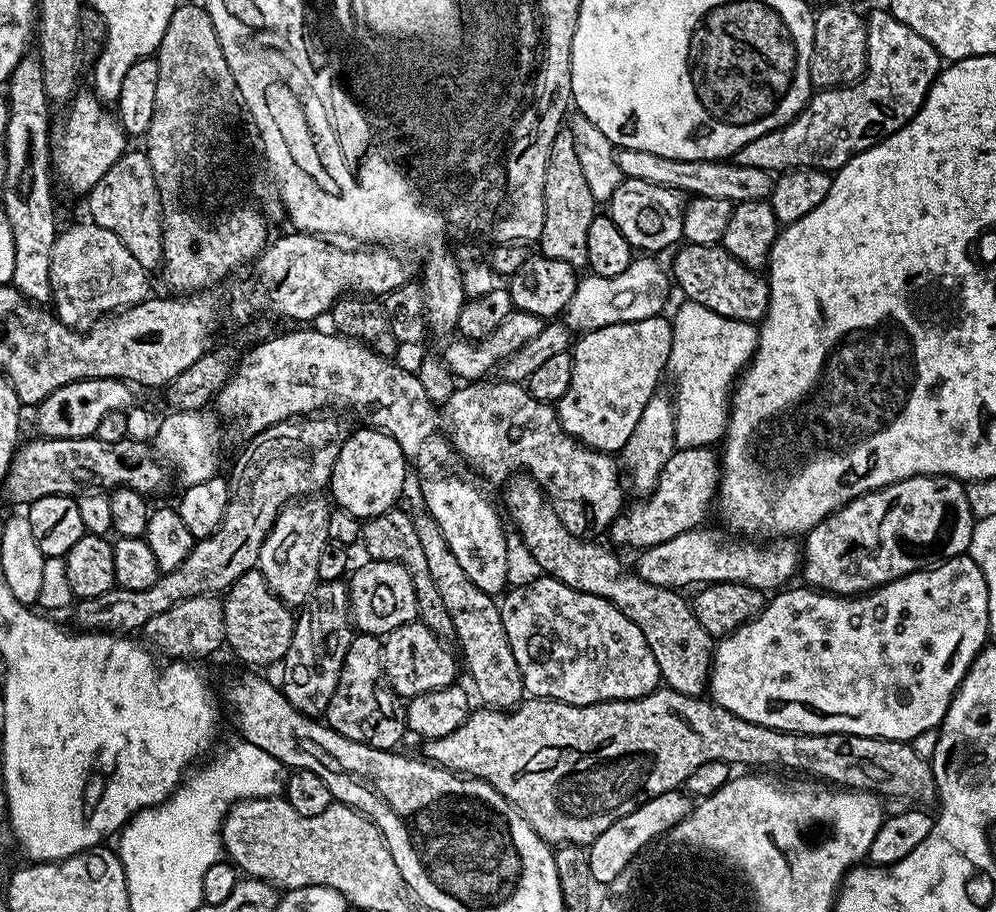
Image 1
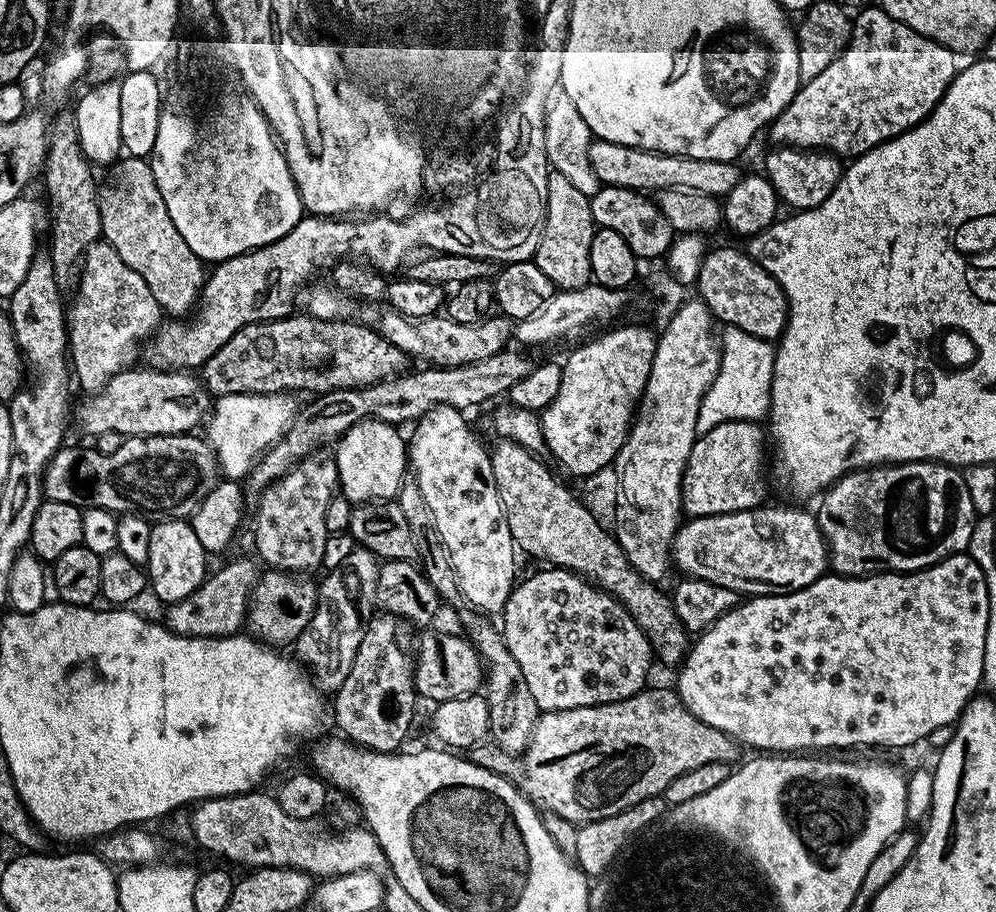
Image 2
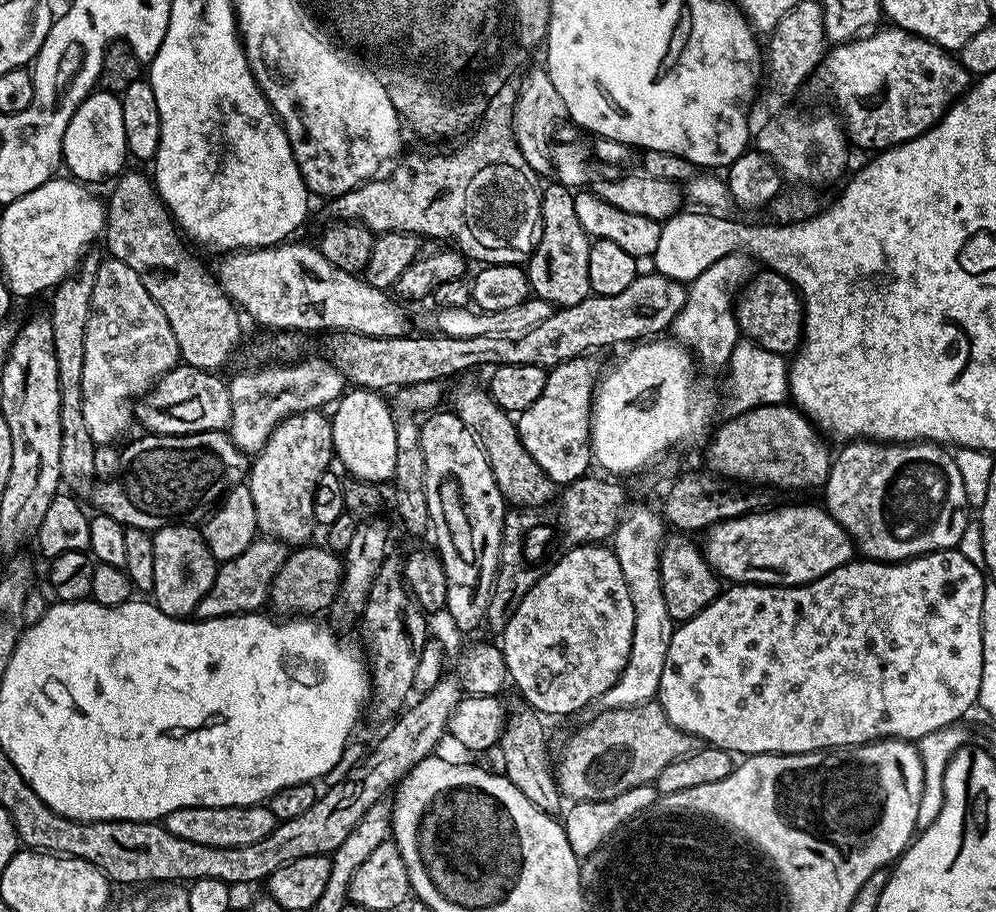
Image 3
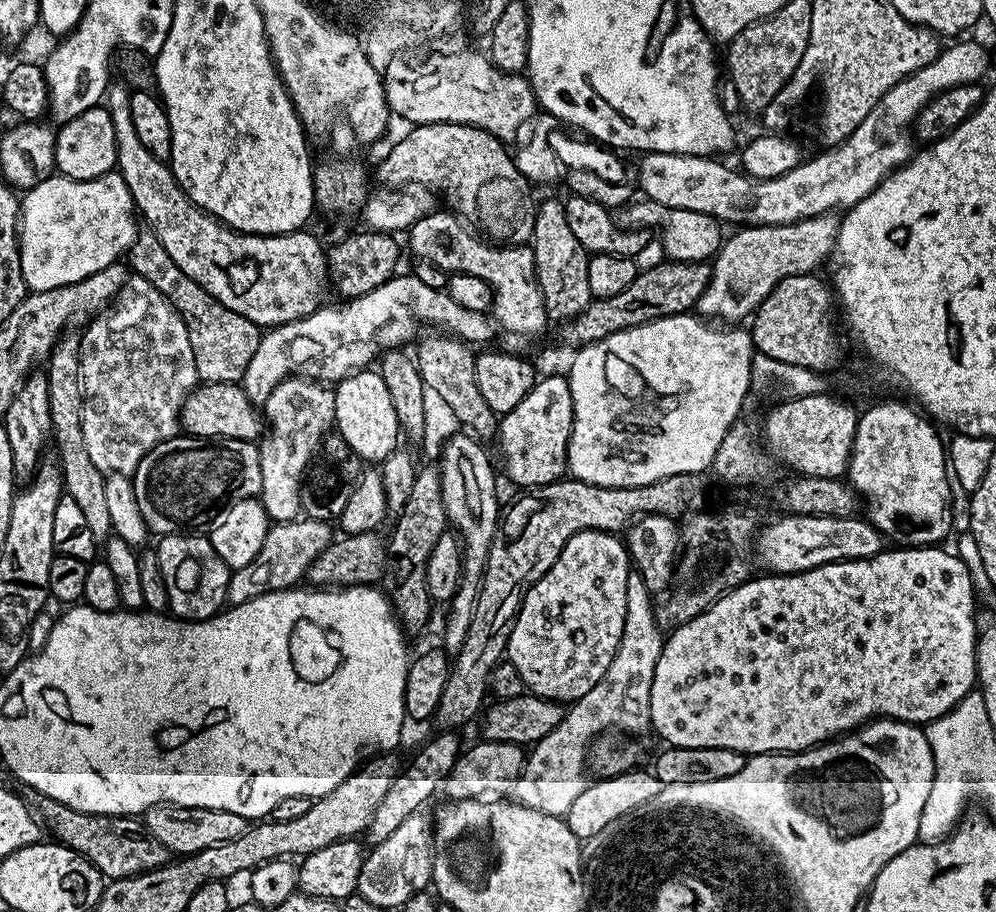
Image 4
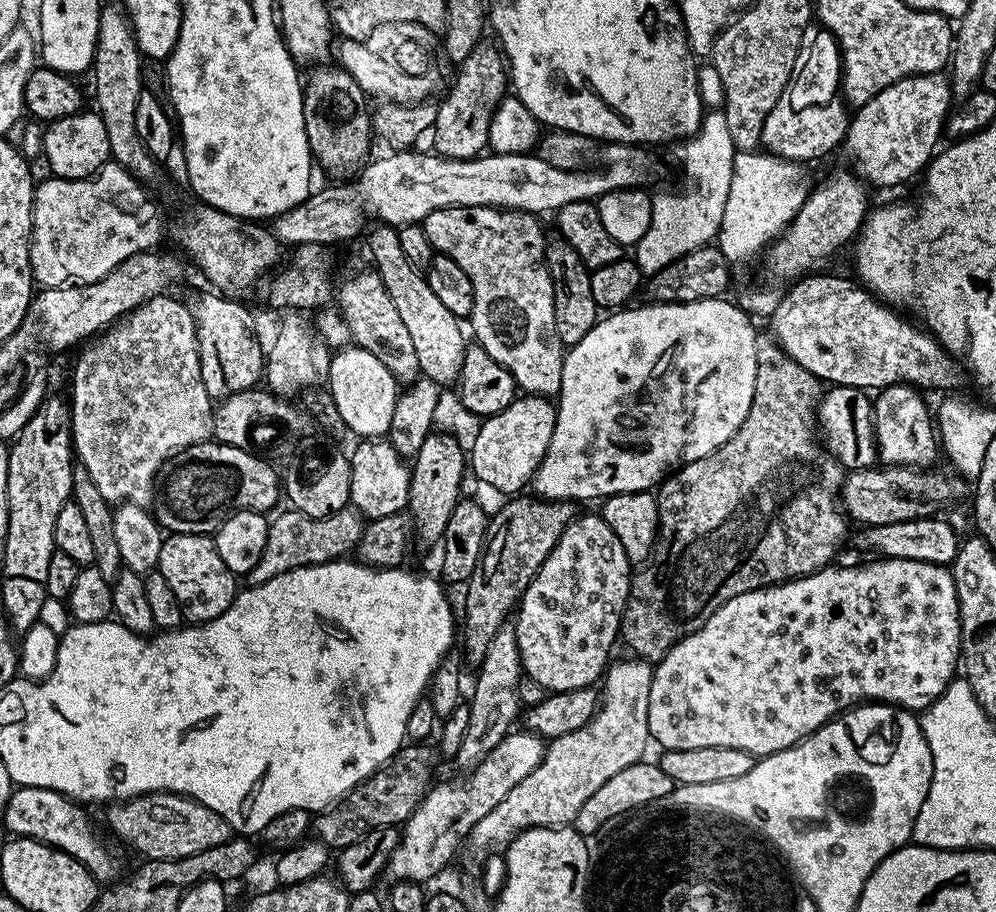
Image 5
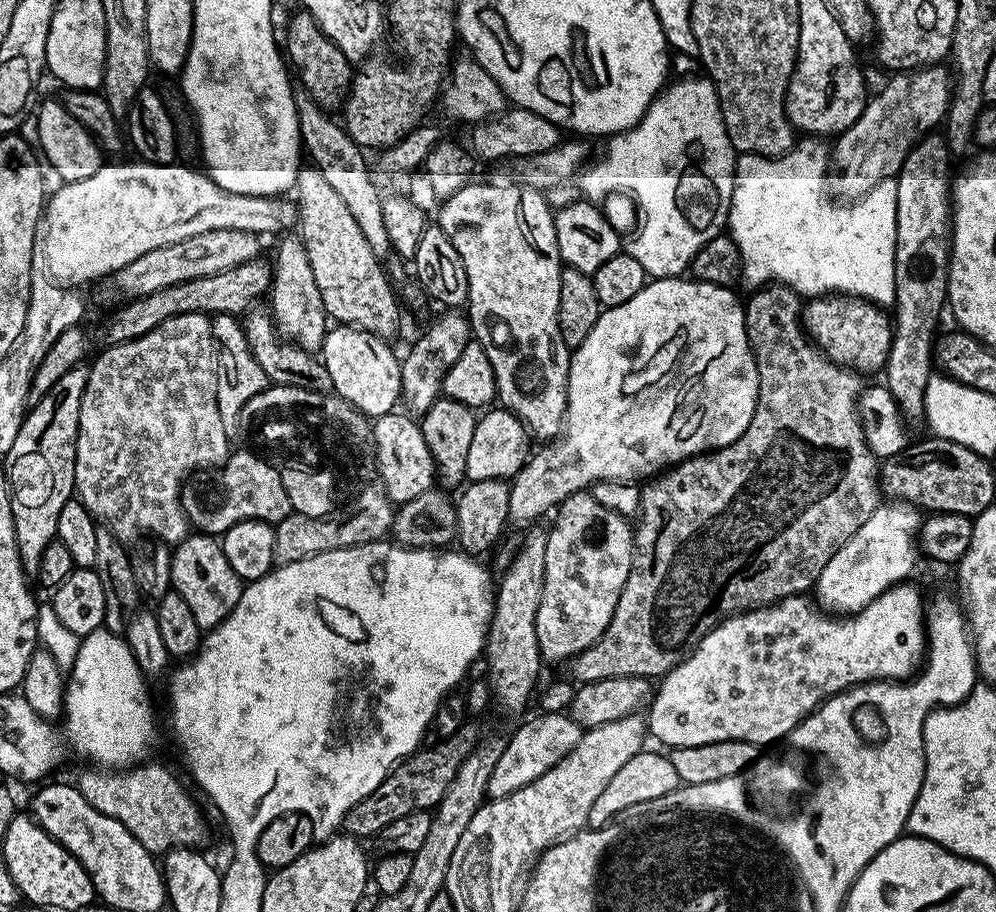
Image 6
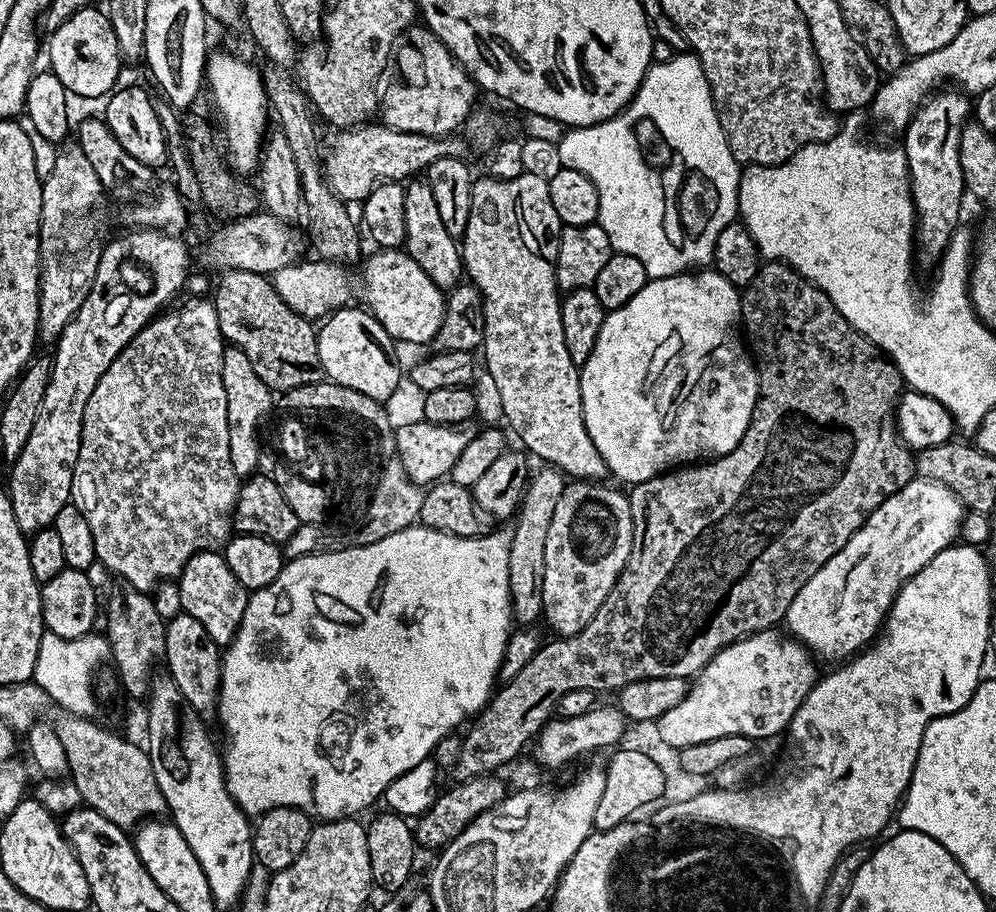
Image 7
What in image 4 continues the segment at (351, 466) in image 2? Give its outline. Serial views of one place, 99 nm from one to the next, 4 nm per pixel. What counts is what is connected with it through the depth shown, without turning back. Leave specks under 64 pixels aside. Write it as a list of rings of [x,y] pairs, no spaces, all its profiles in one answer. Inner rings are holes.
[[[376,370],[353,372],[335,385],[336,421],[335,431],[353,448],[364,462],[383,462],[398,446],[402,433],[395,416],[386,382]]]

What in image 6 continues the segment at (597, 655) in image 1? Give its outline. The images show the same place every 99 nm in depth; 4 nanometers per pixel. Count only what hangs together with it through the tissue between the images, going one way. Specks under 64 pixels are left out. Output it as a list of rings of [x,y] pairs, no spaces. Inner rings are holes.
[[[588,490],[567,496],[555,509],[555,516],[552,528],[547,529],[546,582],[536,633],[545,661],[568,662],[598,643],[612,621],[618,594],[622,594],[630,574],[634,528],[619,512],[602,506]]]

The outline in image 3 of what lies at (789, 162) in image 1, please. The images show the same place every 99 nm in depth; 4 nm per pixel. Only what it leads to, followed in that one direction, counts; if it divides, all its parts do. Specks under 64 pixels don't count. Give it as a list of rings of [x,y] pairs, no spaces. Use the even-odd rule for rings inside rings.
[[[895,26],[877,27],[875,30],[857,38],[849,40],[846,44],[838,44],[827,49],[826,55],[823,60],[820,61],[820,67],[816,69],[814,76],[815,79],[820,79],[820,84],[826,91],[832,95],[832,100],[836,103],[835,111],[838,113],[843,125],[844,131],[851,143],[856,144],[860,148],[872,148],[871,150],[883,150],[885,148],[891,148],[893,144],[905,144],[907,140],[913,140],[918,138],[924,132],[929,132],[935,124],[941,120],[945,114],[948,113],[948,109],[956,103],[957,99],[964,95],[970,87],[970,74],[965,68],[958,66],[955,59],[952,60],[947,51],[943,48],[939,48],[938,45],[932,44],[929,40],[923,40],[920,36],[915,36],[913,32],[905,32],[903,28]]]

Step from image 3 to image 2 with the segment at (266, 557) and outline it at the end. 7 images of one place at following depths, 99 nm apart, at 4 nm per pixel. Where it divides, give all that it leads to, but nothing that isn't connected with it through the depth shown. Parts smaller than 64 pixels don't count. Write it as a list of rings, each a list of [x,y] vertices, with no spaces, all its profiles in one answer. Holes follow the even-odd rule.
[[[255,559],[232,560],[213,571],[186,598],[167,605],[166,627],[183,636],[235,636],[245,627],[248,614],[248,600],[262,571]]]

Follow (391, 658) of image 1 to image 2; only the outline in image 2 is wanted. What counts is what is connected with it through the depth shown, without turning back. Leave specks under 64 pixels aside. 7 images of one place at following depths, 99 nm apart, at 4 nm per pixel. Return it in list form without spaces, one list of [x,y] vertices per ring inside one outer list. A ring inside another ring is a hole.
[[[424,630],[414,644],[414,679],[421,697],[431,702],[462,698],[475,693],[485,683],[485,663],[471,641],[463,635]]]

